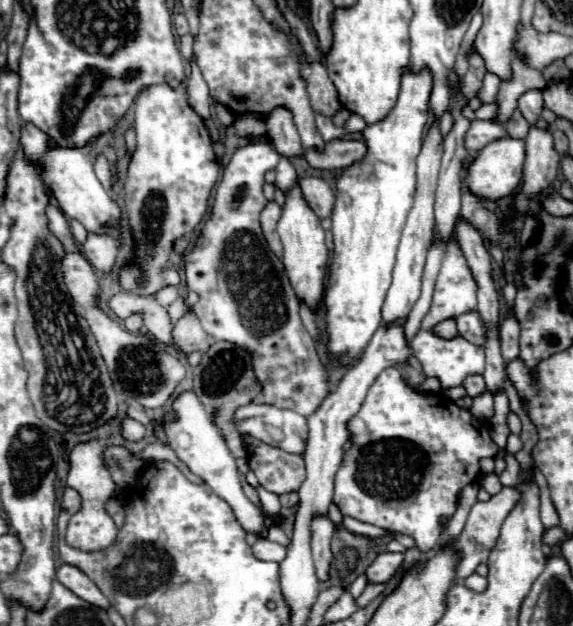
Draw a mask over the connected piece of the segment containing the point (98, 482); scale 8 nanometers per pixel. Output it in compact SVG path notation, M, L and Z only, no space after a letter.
M98 439L78 443L70 451L68 461L70 461L70 471L68 471L68 477L66 477L66 485L80 493L82 505L80 505L78 513L74 513L68 521L66 543L70 547L82 549L82 551L106 549L108 545L112 545L112 541L116 541L118 527L114 525L112 517L106 513L106 501L116 495L116 483L112 481L110 469L104 461L104 445Z

